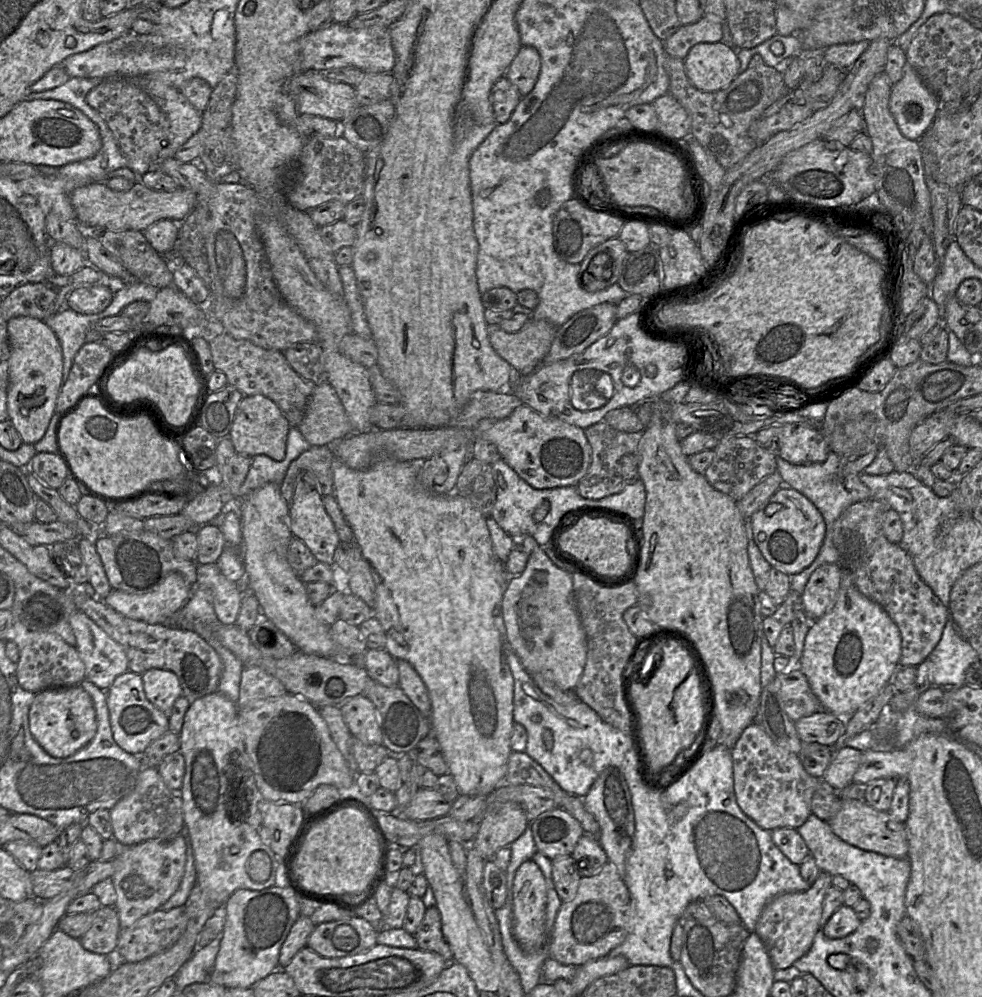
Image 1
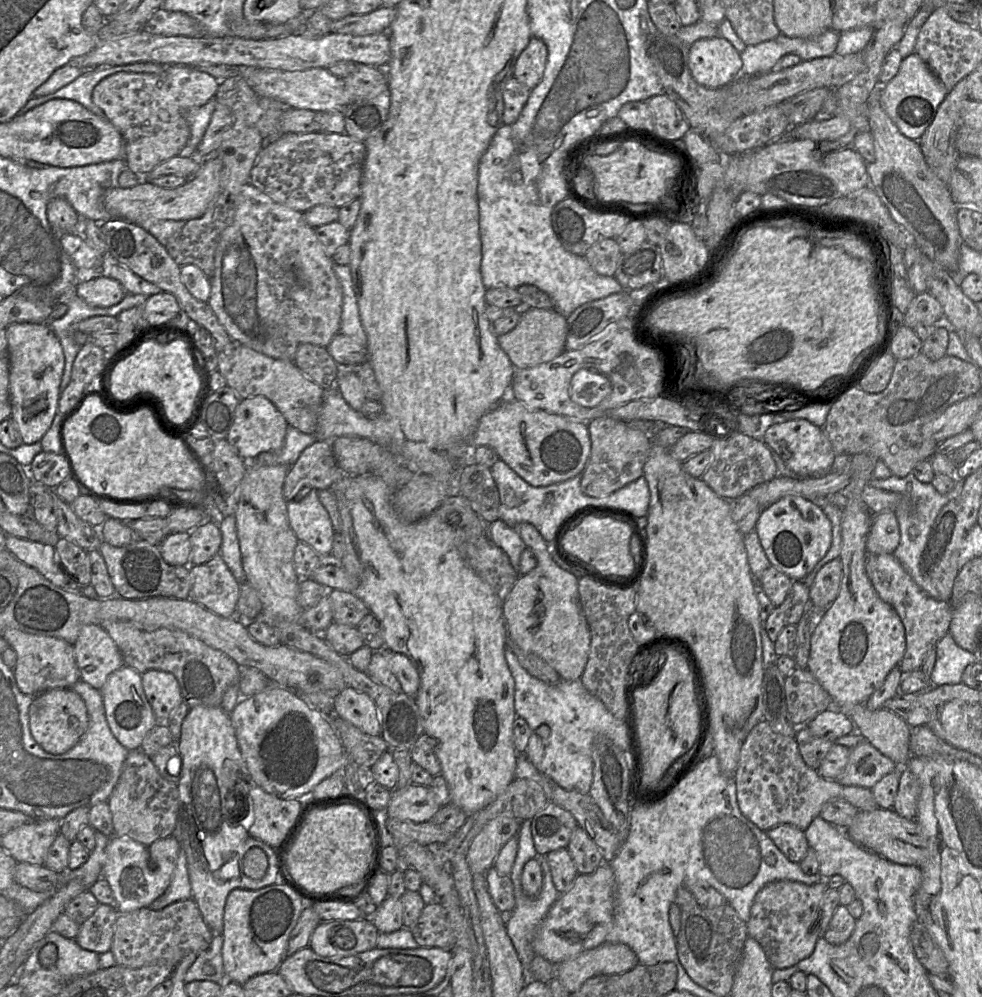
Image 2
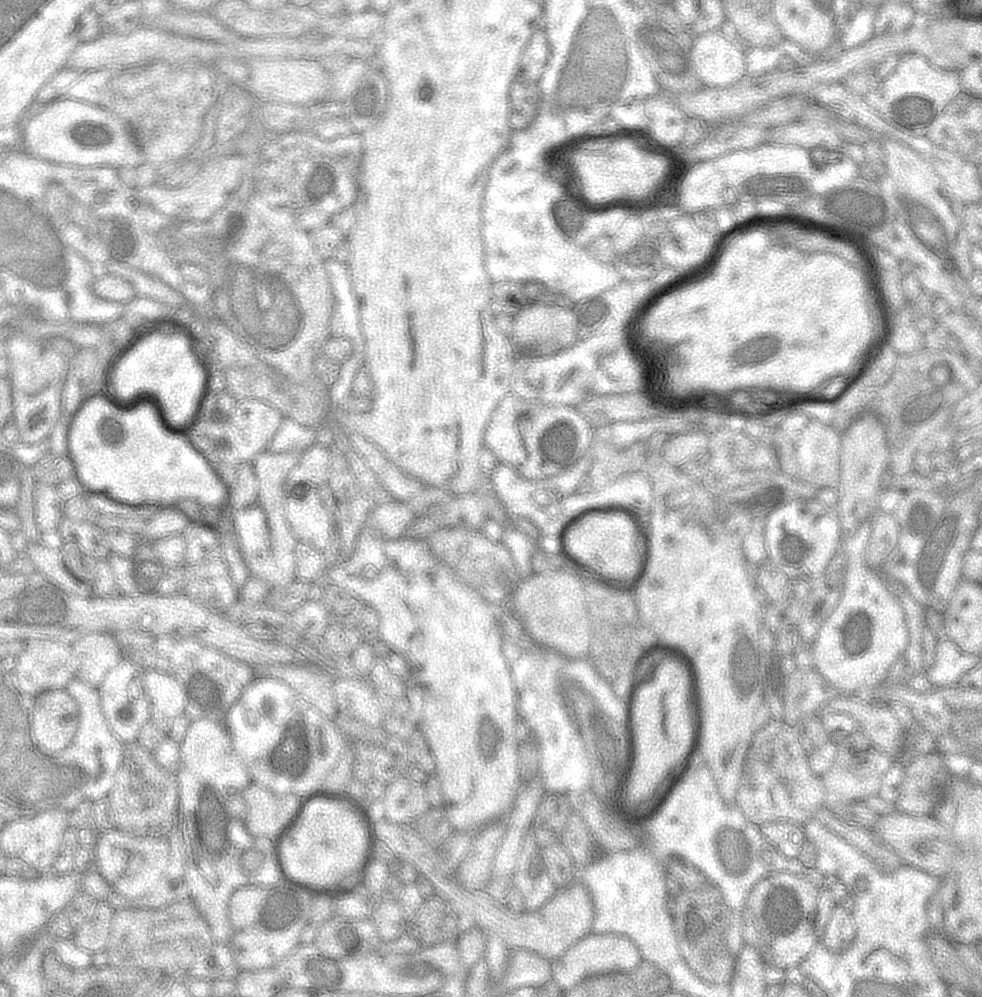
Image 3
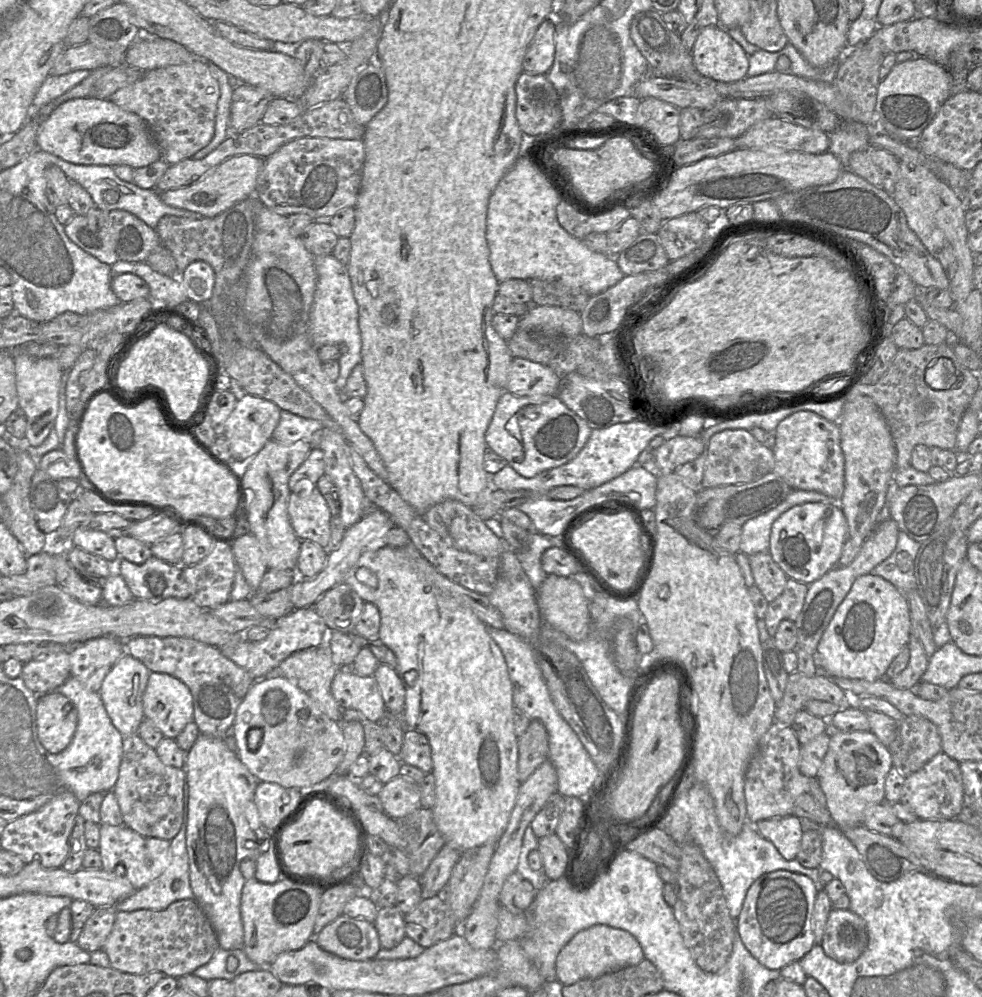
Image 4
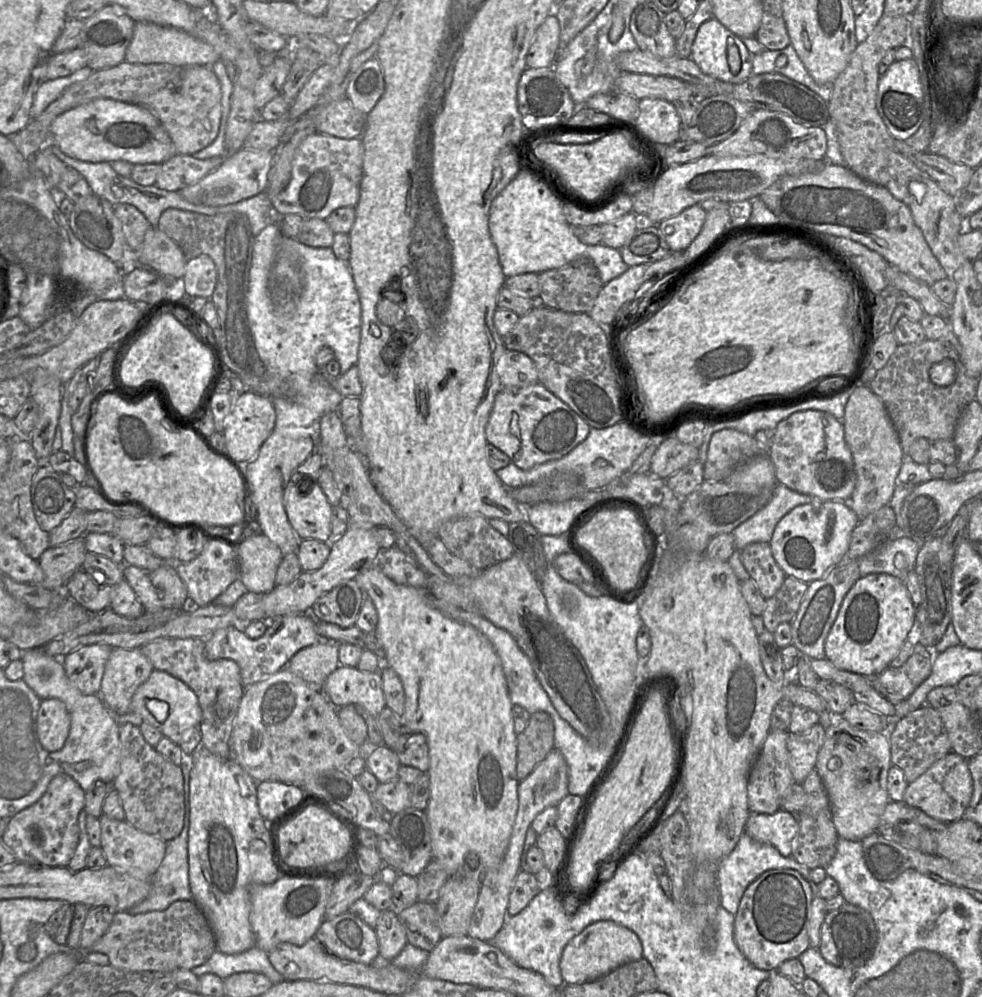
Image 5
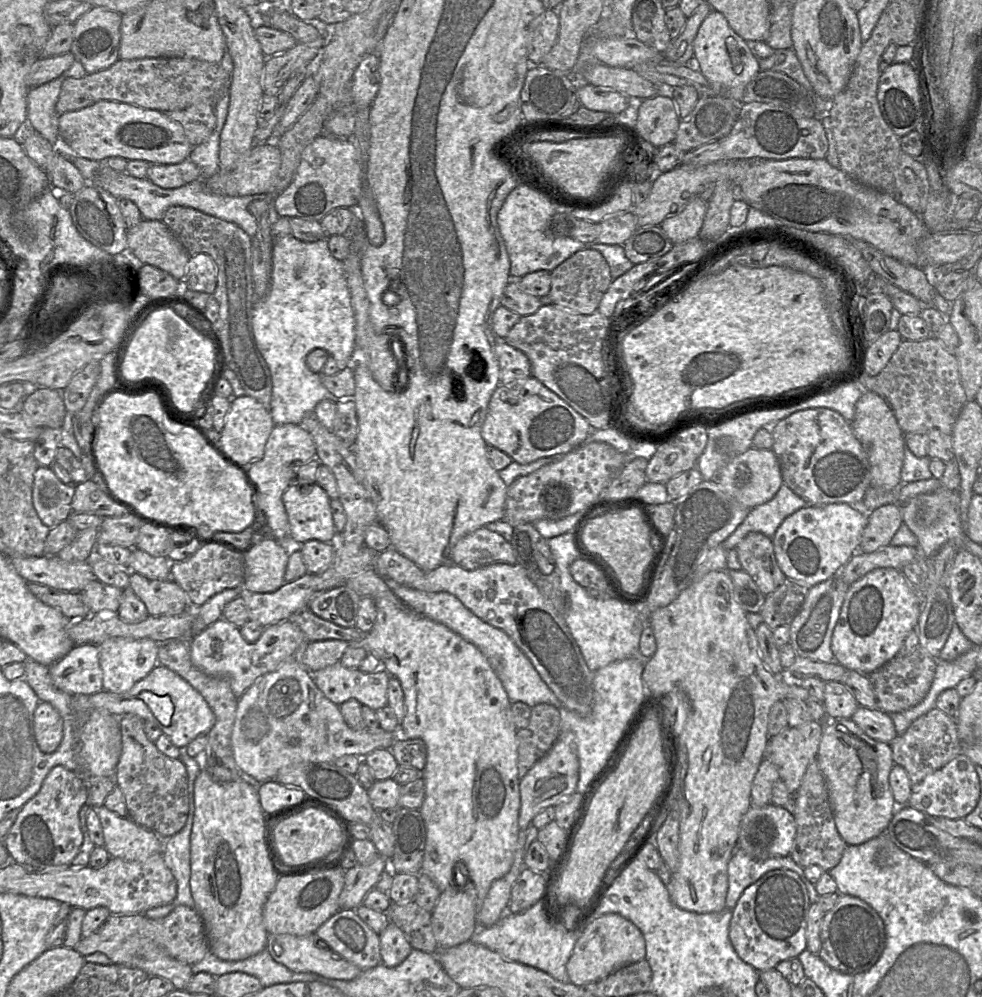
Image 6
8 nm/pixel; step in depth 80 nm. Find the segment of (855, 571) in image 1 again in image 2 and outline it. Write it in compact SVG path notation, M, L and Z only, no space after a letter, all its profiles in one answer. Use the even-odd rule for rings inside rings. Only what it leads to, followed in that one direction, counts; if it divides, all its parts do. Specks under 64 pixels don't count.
M867 553L865 569L879 597L896 611L904 625L906 648L899 664L903 675L921 669L929 650L949 632L952 605L926 594L893 554Z

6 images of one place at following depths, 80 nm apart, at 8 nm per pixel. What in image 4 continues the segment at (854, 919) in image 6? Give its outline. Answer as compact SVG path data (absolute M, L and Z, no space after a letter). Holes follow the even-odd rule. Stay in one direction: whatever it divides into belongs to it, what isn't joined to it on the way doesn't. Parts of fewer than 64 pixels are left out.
M832 909L821 945L825 954L840 963L856 961L866 950L869 937L865 921L850 909Z

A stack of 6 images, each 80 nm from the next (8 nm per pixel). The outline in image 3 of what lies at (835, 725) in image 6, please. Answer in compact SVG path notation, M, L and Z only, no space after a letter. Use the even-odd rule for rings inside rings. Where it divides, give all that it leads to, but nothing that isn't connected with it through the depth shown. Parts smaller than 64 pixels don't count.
M860 730L847 736L837 747L834 764L821 777L826 789L825 805L831 810L851 802L863 802L870 796L878 796L882 780L893 763Z

